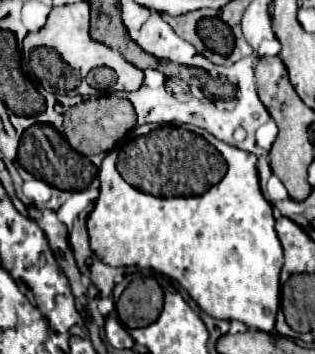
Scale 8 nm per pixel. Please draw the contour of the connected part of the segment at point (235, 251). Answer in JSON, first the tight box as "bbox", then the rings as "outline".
{"bbox":[86,128,282,332],"outline":[[[196,128],[194,132],[208,142],[214,142],[215,148],[226,154],[228,170],[222,182],[214,184],[210,190],[206,190],[206,194],[198,198],[156,198],[152,194],[136,190],[118,174],[118,151],[113,149],[102,160],[98,172],[100,196],[96,198],[96,204],[86,220],[90,248],[108,266],[150,269],[178,282],[192,296],[192,300],[214,318],[240,320],[250,328],[270,332],[275,327],[276,312],[280,304],[282,246],[274,230],[272,206],[260,190],[256,156],[214,138],[202,128]]]}

